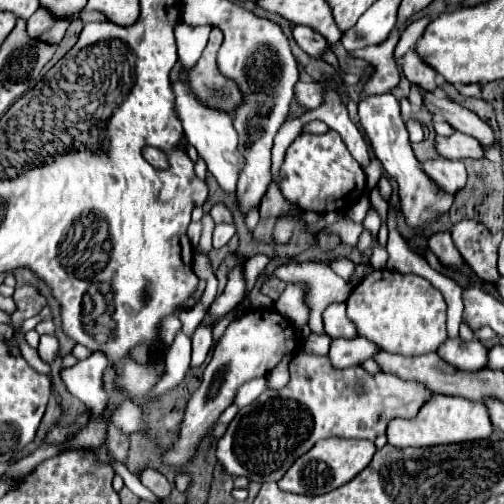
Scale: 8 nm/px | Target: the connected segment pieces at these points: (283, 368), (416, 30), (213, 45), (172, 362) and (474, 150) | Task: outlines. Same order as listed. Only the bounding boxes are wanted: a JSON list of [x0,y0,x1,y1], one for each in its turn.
[[267,359,289,389],[395,15,433,59],[189,27,241,111],[149,333,191,397],[435,133,485,159]]

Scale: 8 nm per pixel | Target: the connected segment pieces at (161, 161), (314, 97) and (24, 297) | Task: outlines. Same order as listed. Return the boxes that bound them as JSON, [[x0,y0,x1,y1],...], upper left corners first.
[[143,147,167,169],[297,81,327,109],[11,287,45,329]]

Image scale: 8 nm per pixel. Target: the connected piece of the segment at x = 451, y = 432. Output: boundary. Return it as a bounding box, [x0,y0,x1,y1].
[387,397,493,447]

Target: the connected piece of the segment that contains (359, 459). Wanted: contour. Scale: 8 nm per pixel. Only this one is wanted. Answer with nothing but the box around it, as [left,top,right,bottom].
[277,439,375,495]

